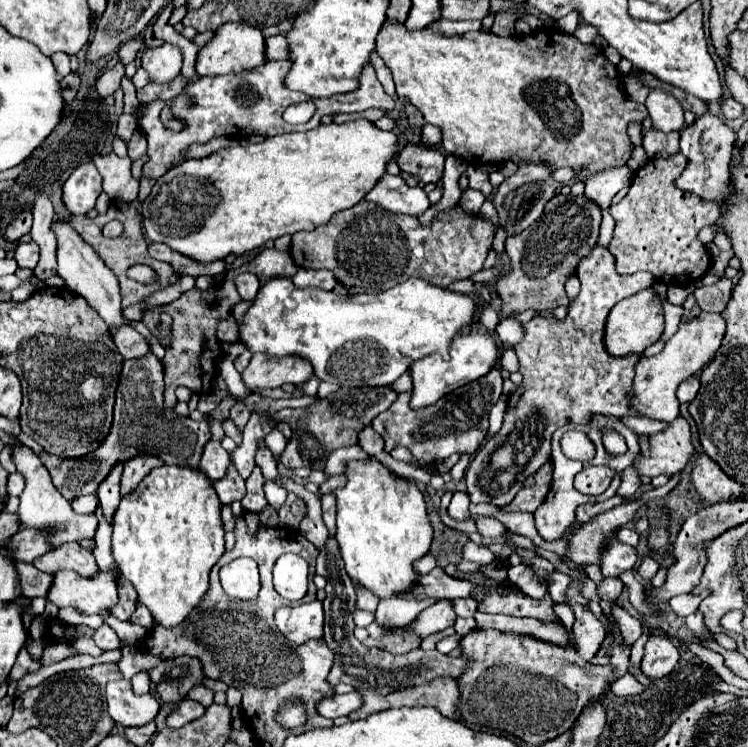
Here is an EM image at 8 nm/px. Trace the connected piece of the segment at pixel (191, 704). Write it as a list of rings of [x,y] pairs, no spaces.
[[[184,698],[184,700],[180,700],[178,706],[168,714],[166,726],[168,726],[168,728],[182,728],[184,724],[200,718],[204,710],[206,710],[206,708],[204,708],[202,704],[196,704],[194,700]]]

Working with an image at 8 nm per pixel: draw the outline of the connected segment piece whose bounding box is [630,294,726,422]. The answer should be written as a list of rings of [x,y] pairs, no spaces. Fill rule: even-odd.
[[[688,294],[682,308],[684,308],[684,314],[680,318],[678,332],[666,342],[664,350],[652,358],[640,356],[640,360],[634,366],[636,376],[632,384],[630,408],[638,416],[646,416],[646,418],[660,420],[660,422],[672,422],[680,412],[680,402],[676,398],[678,384],[686,380],[688,376],[698,374],[720,348],[722,336],[726,332],[724,318],[720,314],[710,314],[710,312],[700,310],[694,294]]]

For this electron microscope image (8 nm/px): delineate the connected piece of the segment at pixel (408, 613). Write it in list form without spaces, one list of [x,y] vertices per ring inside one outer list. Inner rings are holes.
[[[380,598],[376,608],[376,622],[382,628],[396,628],[412,622],[424,608],[438,600],[404,600],[404,598]]]

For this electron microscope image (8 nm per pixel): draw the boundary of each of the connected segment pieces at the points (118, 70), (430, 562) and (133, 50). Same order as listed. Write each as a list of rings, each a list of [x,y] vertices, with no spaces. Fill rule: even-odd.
[[[118,62],[116,66],[112,66],[108,72],[104,72],[96,84],[96,92],[106,98],[110,94],[114,94],[114,90],[120,86],[120,80],[124,78],[124,64]]]
[[[424,554],[422,558],[418,558],[418,560],[414,562],[414,570],[416,570],[418,574],[428,574],[434,566],[436,566],[436,560],[434,560],[430,554]]]
[[[140,38],[130,40],[130,42],[124,42],[124,44],[120,46],[120,60],[124,60],[124,64],[132,62],[132,60],[136,58],[136,54],[138,54],[140,48],[142,48],[142,40],[140,40]]]

